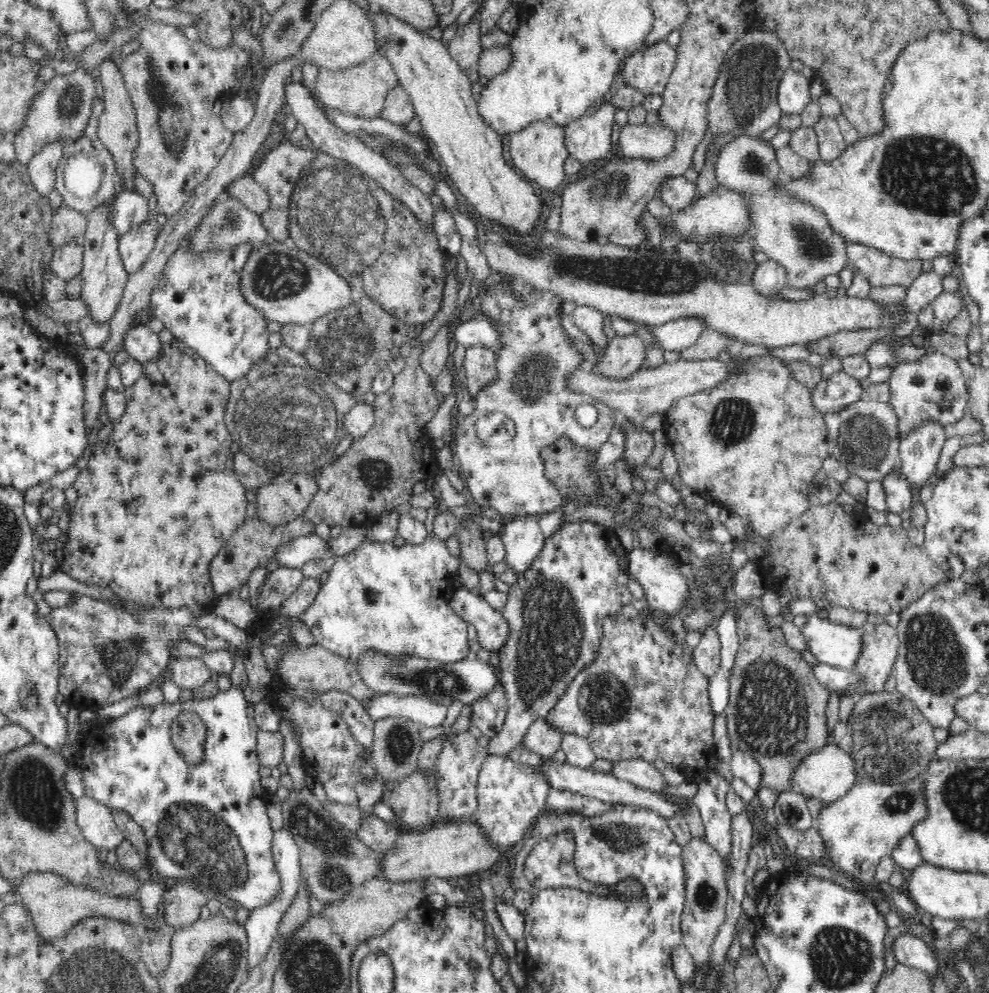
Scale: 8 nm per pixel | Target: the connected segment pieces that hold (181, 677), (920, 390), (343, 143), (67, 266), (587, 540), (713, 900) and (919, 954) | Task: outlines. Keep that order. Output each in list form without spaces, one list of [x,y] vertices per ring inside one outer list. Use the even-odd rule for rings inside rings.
[[[189,657],[170,662],[172,681],[182,689],[198,688],[211,678],[212,671],[202,659]]]
[[[935,351],[934,353],[925,353],[922,358],[914,360],[914,362],[901,361],[895,366],[888,383],[890,385],[890,399],[888,404],[891,405],[898,418],[900,442],[902,442],[903,438],[908,438],[913,430],[922,426],[923,422],[936,421],[942,427],[945,427],[956,424],[964,418],[969,399],[965,376],[960,370],[957,361],[948,355]]]
[[[288,78],[285,86],[285,104],[287,112],[292,113],[297,121],[304,126],[307,135],[316,148],[324,153],[330,154],[333,157],[345,161],[349,165],[353,165],[362,171],[370,180],[374,180],[386,191],[389,192],[399,202],[412,211],[414,217],[418,217],[422,225],[426,225],[426,231],[433,231],[434,226],[431,222],[434,218],[434,209],[428,195],[412,185],[409,180],[403,175],[401,169],[389,162],[386,156],[372,150],[358,137],[347,134],[342,129],[337,128],[333,123],[330,123],[324,116],[323,111],[318,107],[318,103],[312,98],[310,91],[306,89],[302,83],[294,83]]]
[[[72,241],[53,250],[51,269],[66,282],[81,276],[83,269],[83,245]]]
[[[587,521],[582,522],[582,524],[565,523],[555,534],[545,538],[544,547],[542,548],[542,551],[540,551],[540,554],[534,558],[532,564],[530,564],[530,568],[526,568],[526,570],[514,574],[516,576],[516,581],[509,586],[507,601],[501,612],[504,621],[508,623],[508,640],[501,648],[500,656],[498,656],[500,677],[507,698],[507,714],[504,716],[502,730],[494,738],[484,741],[488,753],[500,755],[508,754],[523,742],[523,736],[527,733],[530,725],[536,719],[544,719],[548,717],[549,712],[555,707],[559,698],[566,692],[566,688],[574,682],[574,678],[580,674],[582,669],[585,669],[586,666],[591,665],[594,662],[595,654],[598,652],[598,646],[601,644],[602,618],[621,614],[620,610],[623,606],[632,604],[633,597],[628,588],[628,557],[616,552],[618,546],[621,546],[621,543],[619,542],[617,535],[615,533],[613,534],[613,532],[608,532],[608,529],[606,528],[594,526],[594,524],[590,524],[590,522]]]
[[[698,837],[682,849],[682,866],[686,874],[684,909],[681,925],[682,945],[696,962],[704,962],[711,958],[712,944],[719,934],[720,927],[726,922],[726,906],[728,906],[728,876],[724,858],[712,845]]]
[[[908,933],[896,938],[892,947],[896,961],[902,965],[916,967],[932,975],[941,968],[941,961],[936,961],[935,954],[920,938]]]

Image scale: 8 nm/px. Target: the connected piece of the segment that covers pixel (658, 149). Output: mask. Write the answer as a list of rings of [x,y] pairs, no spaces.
[[[660,122],[654,126],[636,126],[626,123],[618,133],[619,144],[631,157],[665,158],[674,150],[674,132],[668,130]]]

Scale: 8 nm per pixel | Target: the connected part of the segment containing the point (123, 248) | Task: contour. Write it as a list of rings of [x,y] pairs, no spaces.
[[[154,220],[149,221],[150,223],[146,221],[118,238],[118,252],[128,274],[140,270],[140,266],[155,246],[156,230],[160,230],[160,227]]]

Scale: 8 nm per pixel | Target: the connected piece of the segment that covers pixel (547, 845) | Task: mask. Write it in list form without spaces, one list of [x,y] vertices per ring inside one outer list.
[[[558,830],[550,837],[537,841],[526,857],[526,876],[538,889],[560,887],[590,890],[573,860],[575,836],[571,830]]]

